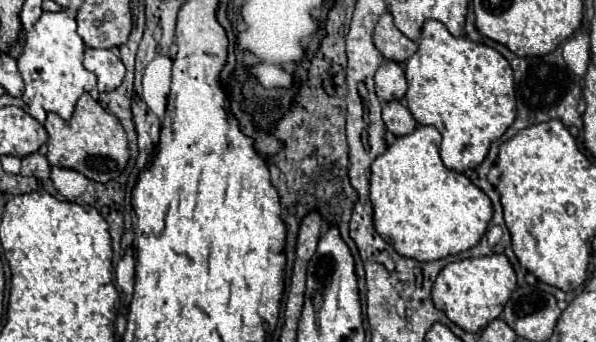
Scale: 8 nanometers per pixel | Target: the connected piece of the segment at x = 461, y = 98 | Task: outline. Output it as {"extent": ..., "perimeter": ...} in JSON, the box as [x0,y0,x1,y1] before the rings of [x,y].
{"extent":[404,20,516,172],"perimeter":[[[426,20],[416,54],[404,64],[408,92],[406,106],[418,124],[434,126],[442,134],[440,156],[446,168],[466,172],[488,154],[490,142],[500,138],[516,118],[514,78],[506,58],[494,48],[452,36],[438,20]]]}

